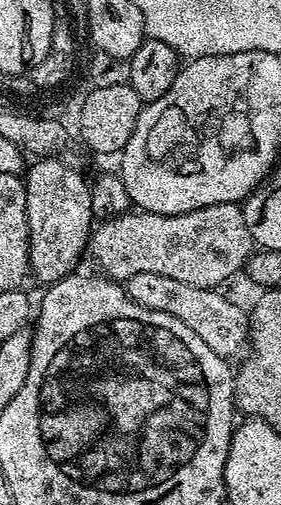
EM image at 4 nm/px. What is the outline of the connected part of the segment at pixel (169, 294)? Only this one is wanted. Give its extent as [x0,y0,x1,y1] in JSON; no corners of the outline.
[125,274,251,358]

